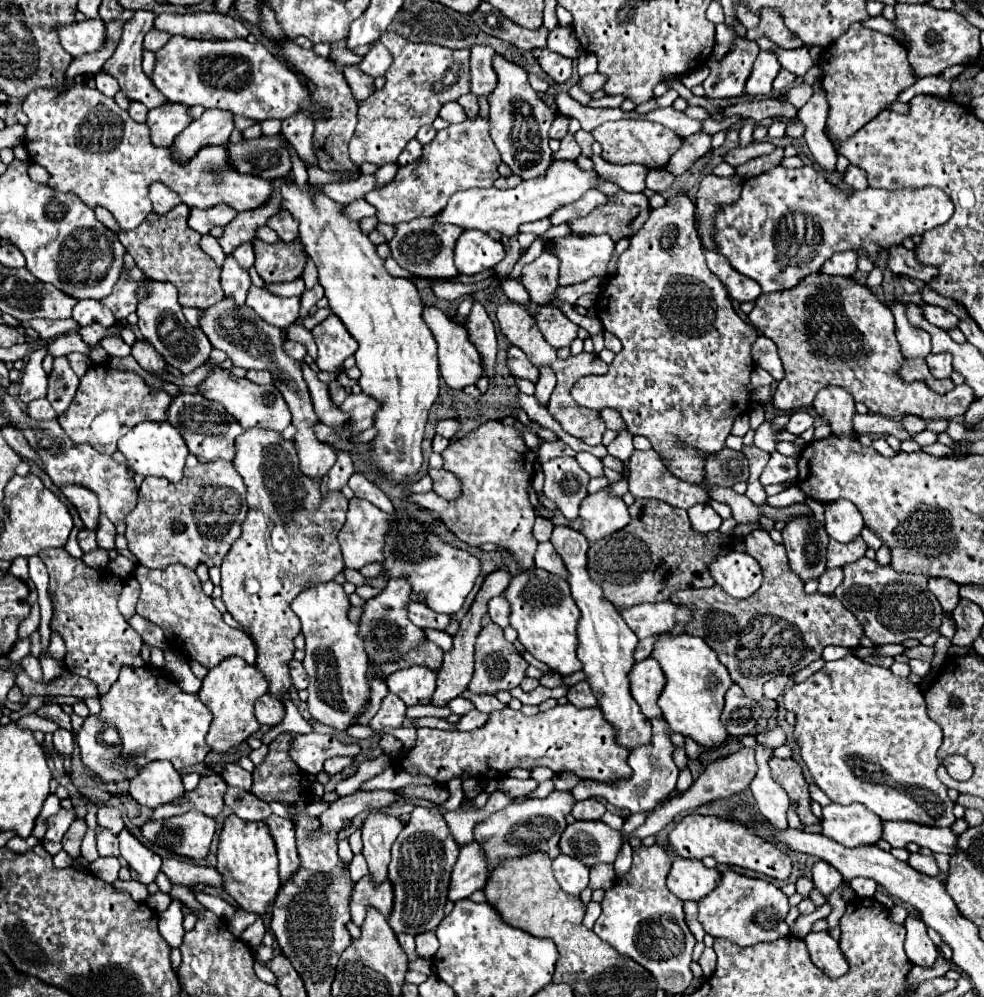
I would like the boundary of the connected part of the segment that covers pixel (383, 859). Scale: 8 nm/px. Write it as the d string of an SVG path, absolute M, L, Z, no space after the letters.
M372 813L362 825L362 841L364 841L364 857L370 869L370 879L378 887L388 879L388 863L390 863L390 847L396 841L398 833L404 829L404 821L386 813Z

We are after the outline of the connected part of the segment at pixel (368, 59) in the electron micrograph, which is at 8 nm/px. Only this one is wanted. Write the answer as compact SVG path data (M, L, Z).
M376 41L374 49L368 51L368 55L364 55L364 61L360 63L360 69L364 73L368 73L370 77L384 77L386 71L392 65L392 55L388 53L388 49L384 45L380 45L380 41Z

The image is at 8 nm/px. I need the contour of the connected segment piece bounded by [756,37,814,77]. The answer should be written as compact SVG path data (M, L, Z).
M760 37L756 43L758 43L760 49L774 51L774 53L778 55L778 61L782 63L782 67L784 67L786 71L798 75L798 77L804 77L806 71L814 65L806 47L798 47L798 49L790 49L790 51L786 51L786 49L780 49L778 45L774 45L770 39L762 39L762 37Z

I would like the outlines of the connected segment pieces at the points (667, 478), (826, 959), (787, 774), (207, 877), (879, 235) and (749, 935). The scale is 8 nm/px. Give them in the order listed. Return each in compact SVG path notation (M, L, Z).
M648 449L648 451L634 451L632 457L630 457L630 463L628 463L628 485L630 485L630 493L634 497L652 497L652 499L660 499L660 501L666 501L674 507L680 507L680 509L688 510L690 507L701 503L707 503L710 499L710 493L706 487L700 487L700 485L694 485L694 483L688 483L680 477L676 477L666 465L664 465L664 457L660 453L656 453L654 449Z
M828 931L808 933L804 937L804 941L808 945L812 963L818 969L822 969L824 975L828 975L830 979L840 979L848 971L848 961L844 957L838 941L834 941Z
M770 759L772 777L784 787L792 801L798 801L798 817L802 825L818 825L820 819L810 811L809 785L800 775L800 765L794 759Z
M176 857L164 859L162 861L162 873L178 885L186 885L186 887L194 887L198 883L204 885L212 885L212 887L222 887L224 885L224 877L212 869L212 867L202 867L196 863L188 863L188 861L180 861Z
M778 165L764 175L746 179L740 197L718 211L716 241L718 253L722 253L736 271L754 279L762 287L762 293L772 293L792 289L796 281L804 279L804 275L820 271L822 263L836 251L864 247L868 257L874 261L878 249L900 245L906 237L912 235L922 235L924 231L946 223L952 213L954 207L948 195L934 187L912 191L880 191L868 187L864 191L844 195L810 165L802 165L798 169L786 169Z
M730 869L722 873L718 887L698 901L698 921L702 923L704 931L716 939L724 937L740 947L748 947L748 945L754 945L760 941L776 941L780 937L788 937L790 931L784 921L786 915L788 915L788 897L776 885L772 885L764 879L750 879L750 877L738 875Z

